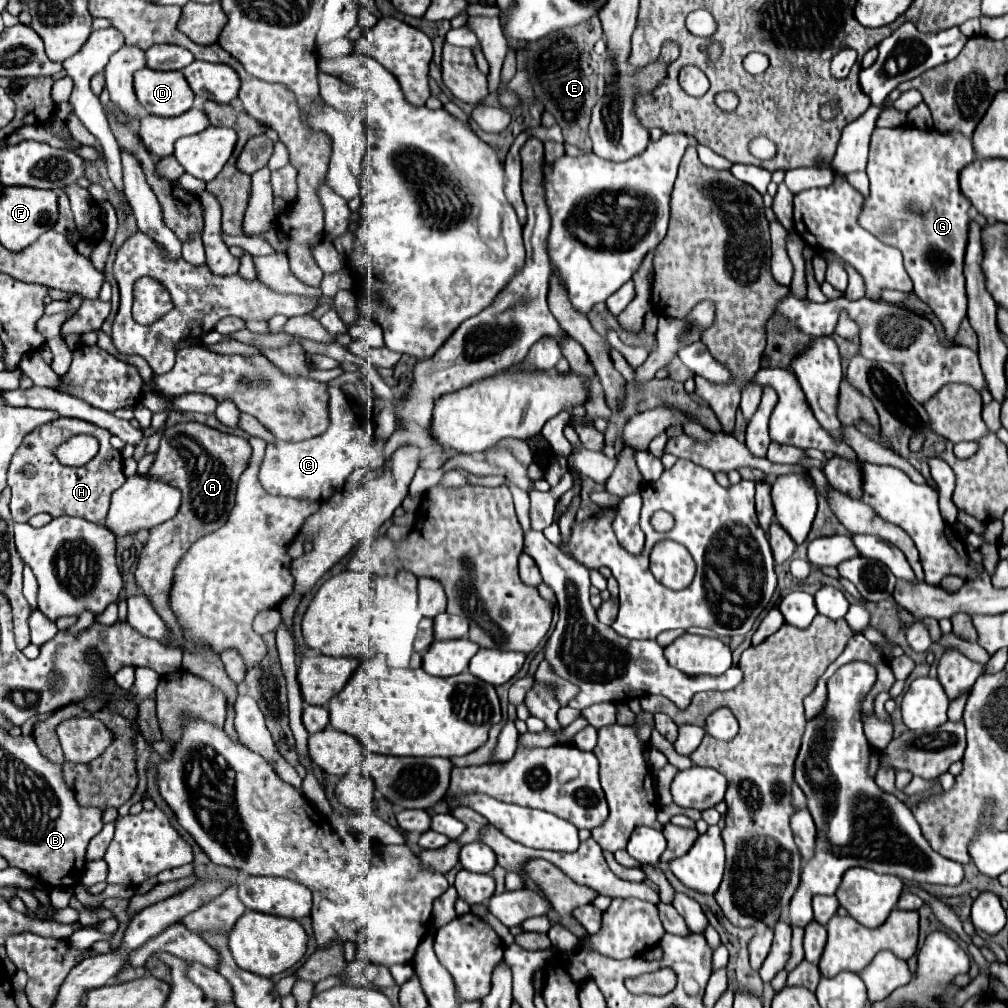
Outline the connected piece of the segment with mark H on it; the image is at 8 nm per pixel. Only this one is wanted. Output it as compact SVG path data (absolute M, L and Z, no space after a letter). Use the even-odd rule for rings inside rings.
M58 418L54 422L42 424L40 428L34 428L28 436L24 436L8 468L8 486L12 490L12 518L16 522L28 522L32 516L46 512L52 518L76 516L94 524L104 524L110 496L126 480L122 472L122 454L112 448L110 436L112 434L108 430L96 428L94 424L76 418ZM76 434L90 434L98 438L100 450L88 464L80 468L68 468L54 458L54 448Z

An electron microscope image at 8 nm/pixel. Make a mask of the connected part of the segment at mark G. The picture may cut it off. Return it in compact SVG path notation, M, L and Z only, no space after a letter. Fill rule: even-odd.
M910 124L898 128L876 128L870 140L870 158L866 174L870 178L870 196L864 200L864 208L858 216L858 224L874 234L880 242L896 246L904 256L904 266L914 282L916 296L926 302L940 318L946 338L952 340L960 322L966 318L966 288L964 288L964 250L968 244L970 228L970 202L958 188L960 170L974 160L974 148L970 138L960 132L920 130Z

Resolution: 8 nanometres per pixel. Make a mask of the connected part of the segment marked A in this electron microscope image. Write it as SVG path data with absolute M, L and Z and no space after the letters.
M180 422L172 428L166 428L162 434L162 442L156 452L154 464L148 470L148 478L166 480L174 488L180 488L182 506L170 522L150 528L150 536L138 556L134 580L142 594L150 600L152 608L156 608L156 612L162 616L164 624L168 624L168 630L172 632L170 640L174 640L176 644L182 642L182 634L168 604L174 568L196 540L216 532L226 524L234 506L240 474L246 470L250 454L252 448L248 440L208 428L198 422Z

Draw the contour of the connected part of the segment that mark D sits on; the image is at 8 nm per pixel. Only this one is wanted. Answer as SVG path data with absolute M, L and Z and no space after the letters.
M142 68L134 74L134 90L146 114L154 116L180 116L194 104L194 94L182 72Z

